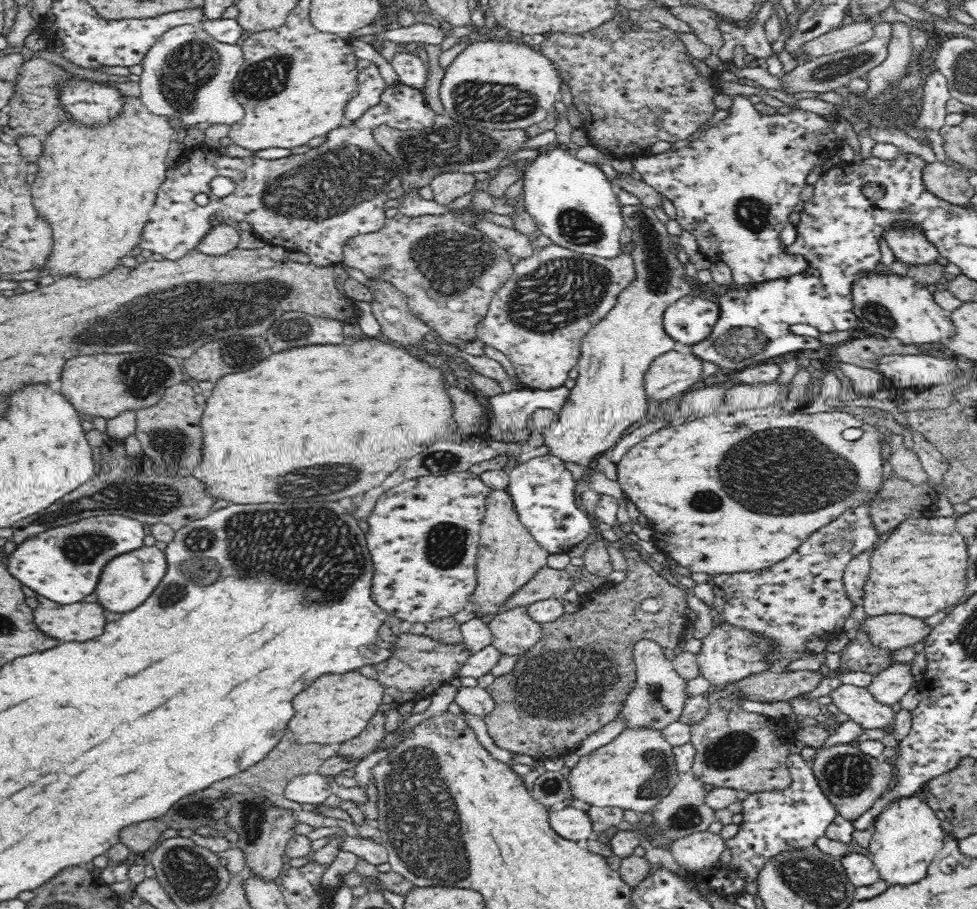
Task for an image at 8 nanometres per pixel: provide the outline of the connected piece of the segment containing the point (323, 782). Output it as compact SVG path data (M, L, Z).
M315 771L290 780L284 795L290 801L302 804L320 805L334 796L332 780Z

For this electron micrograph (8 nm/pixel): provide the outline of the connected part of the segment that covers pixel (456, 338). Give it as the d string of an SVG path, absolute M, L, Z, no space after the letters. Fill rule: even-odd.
M483 189L475 190L472 194L471 204L462 209L464 213L460 215L408 217L397 213L396 216L387 218L375 231L348 237L343 246L342 262L344 266L362 270L369 280L388 284L403 294L411 313L420 321L430 324L445 343L452 345L464 345L477 339L479 324L482 322L482 318L488 314L492 298L499 293L502 285L513 275L510 253L498 246L491 238L470 228L470 224L487 211L508 216L519 208L519 200L512 203L505 196L500 200L494 200L488 191ZM383 265L387 265L389 269L381 271L380 268Z

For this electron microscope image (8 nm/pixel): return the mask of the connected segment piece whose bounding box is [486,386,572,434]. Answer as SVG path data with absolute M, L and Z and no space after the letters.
M562 386L552 391L532 391L525 387L491 398L494 408L494 426L489 426L486 434L494 434L508 427L524 426L531 412L538 408L559 413L570 399L572 390Z

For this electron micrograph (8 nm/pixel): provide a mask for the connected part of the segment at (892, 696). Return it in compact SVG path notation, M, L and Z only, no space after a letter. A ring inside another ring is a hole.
M893 660L884 670L873 676L867 689L880 702L890 705L900 701L902 696L912 688L914 680L914 662L897 662Z

